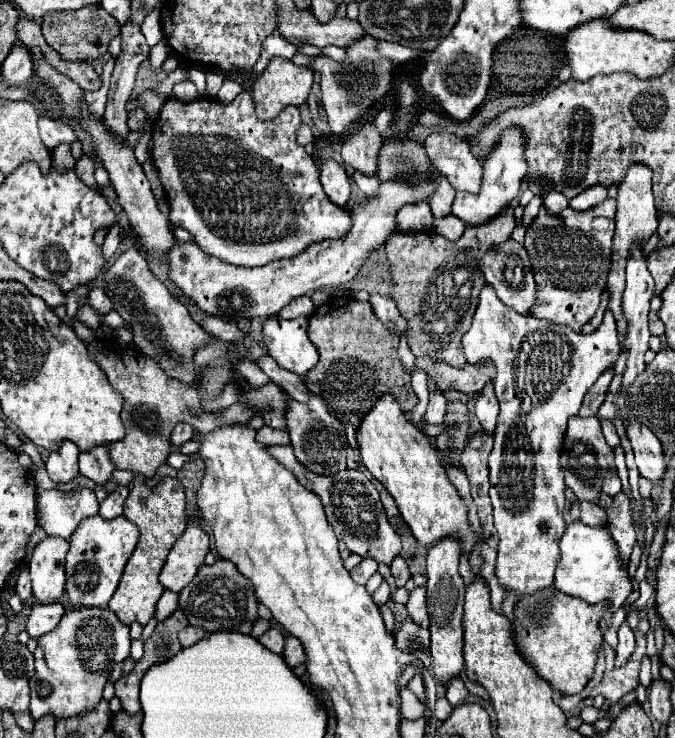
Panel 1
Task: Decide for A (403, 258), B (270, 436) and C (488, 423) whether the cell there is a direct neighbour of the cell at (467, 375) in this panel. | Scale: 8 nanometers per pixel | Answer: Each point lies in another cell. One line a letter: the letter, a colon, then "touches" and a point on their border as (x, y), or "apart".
A: touches (442, 361)
B: apart
C: touches (483, 387)

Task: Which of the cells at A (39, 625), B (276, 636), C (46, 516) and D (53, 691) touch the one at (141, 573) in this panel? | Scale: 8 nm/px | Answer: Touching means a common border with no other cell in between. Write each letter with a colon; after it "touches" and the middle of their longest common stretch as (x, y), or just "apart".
A: apart
B: apart
C: apart
D: touches (117, 617)

